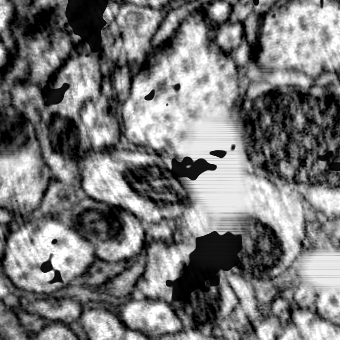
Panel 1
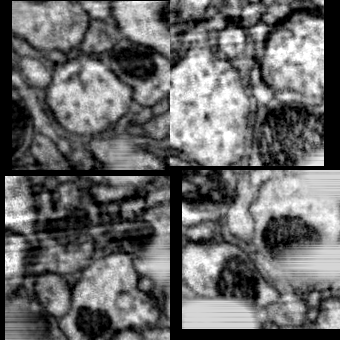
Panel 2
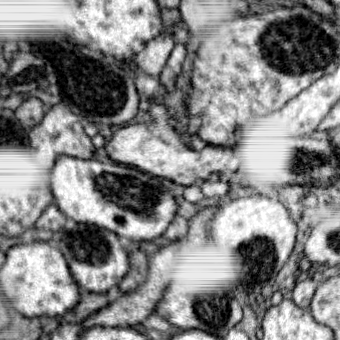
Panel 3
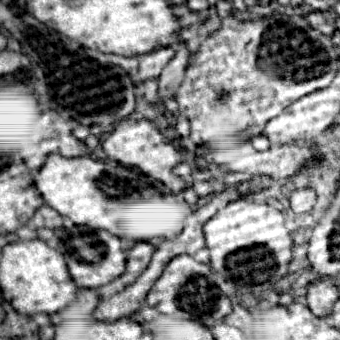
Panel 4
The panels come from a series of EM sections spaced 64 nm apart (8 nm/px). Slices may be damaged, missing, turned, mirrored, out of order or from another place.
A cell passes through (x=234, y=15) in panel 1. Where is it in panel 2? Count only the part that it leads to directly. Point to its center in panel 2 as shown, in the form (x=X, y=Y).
(x=251, y=14)

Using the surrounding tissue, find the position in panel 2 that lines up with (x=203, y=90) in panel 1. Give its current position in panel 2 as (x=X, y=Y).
(x=215, y=97)

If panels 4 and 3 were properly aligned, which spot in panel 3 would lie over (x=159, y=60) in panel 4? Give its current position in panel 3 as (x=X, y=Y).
(x=157, y=62)

